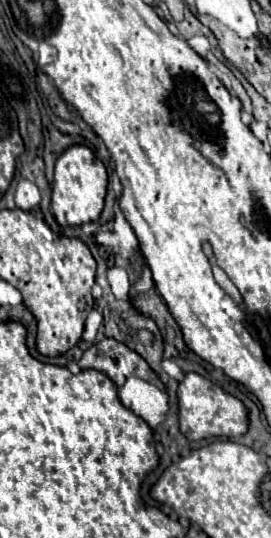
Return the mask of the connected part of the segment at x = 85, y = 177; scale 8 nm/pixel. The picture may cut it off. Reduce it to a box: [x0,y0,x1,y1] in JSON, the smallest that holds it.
[52,144,106,226]

